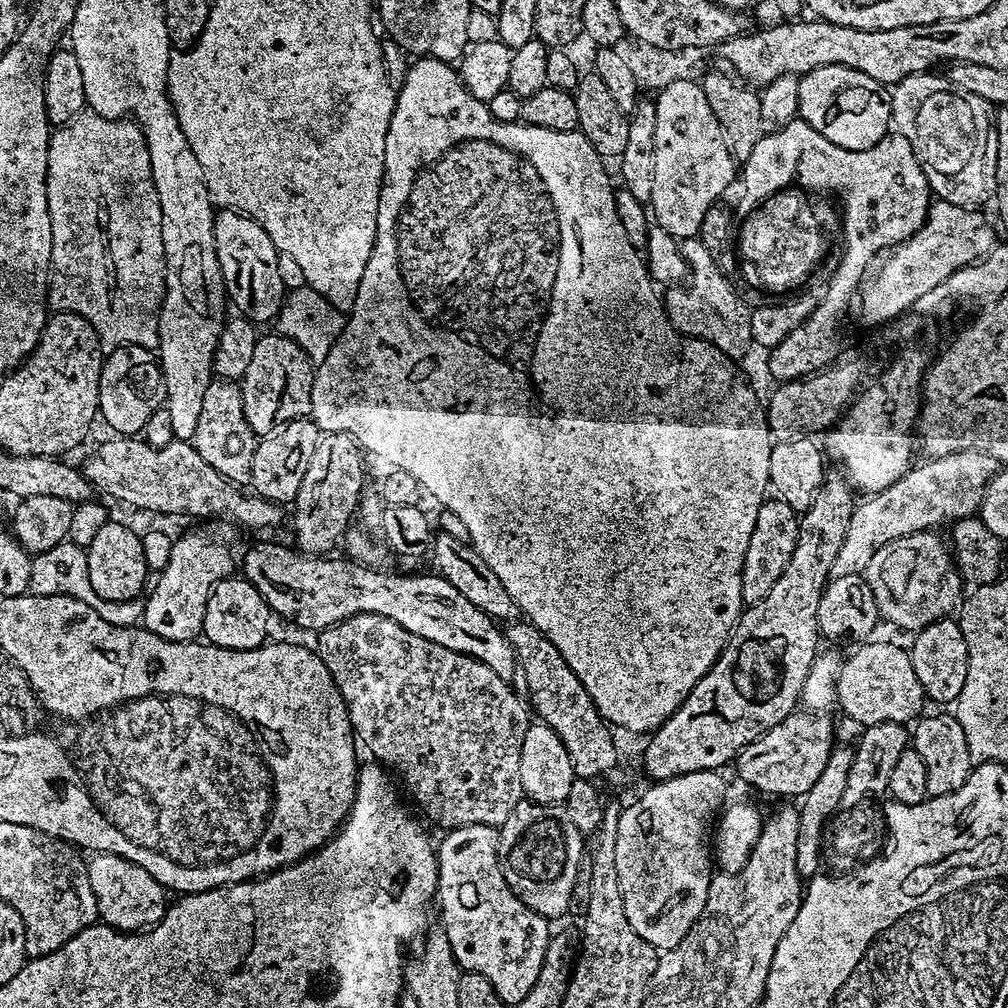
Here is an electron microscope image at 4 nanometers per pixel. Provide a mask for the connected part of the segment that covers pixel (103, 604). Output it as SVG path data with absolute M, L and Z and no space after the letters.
M71 542L54 546L45 552L37 552L32 556L30 566L30 586L28 592L33 596L73 596L75 600L86 602L106 622L119 628L131 628L141 623L144 615L144 600L107 600L90 586L90 570L88 569L88 553L85 549Z

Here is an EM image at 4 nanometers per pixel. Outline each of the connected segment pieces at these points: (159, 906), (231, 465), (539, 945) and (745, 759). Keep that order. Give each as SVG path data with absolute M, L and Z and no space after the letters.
M113 852L93 855L88 860L88 873L94 896L98 898L99 919L119 932L143 932L157 924L170 907L170 900L164 897L164 885L142 866L115 856Z
M216 378L210 386L206 386L198 427L194 429L190 442L198 454L202 454L203 460L222 474L222 478L237 486L249 483L250 465L254 462L258 438L254 430L250 430L250 422L246 422L246 410L242 410L242 394L237 381Z
M462 826L443 833L444 841L439 841L436 861L440 867L435 903L440 904L439 927L446 934L454 950L456 963L465 972L482 974L494 986L498 998L506 1006L522 1002L538 982L546 957L550 937L549 921L534 910L530 910L510 890L500 869L498 842L500 833L490 826Z
M797 710L778 722L762 738L750 742L734 761L734 769L752 788L768 796L797 796L803 798L821 777L834 747L831 715L811 710Z

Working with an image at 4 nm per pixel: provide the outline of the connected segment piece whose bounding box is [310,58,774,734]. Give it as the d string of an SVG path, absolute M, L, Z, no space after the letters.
M420 58L420 59L417 59L417 60L416 60L416 61L415 61L415 63L416 63L416 65L414 65L414 66L413 66L413 68L412 68L412 69L410 69L410 70L409 70L409 72L408 72L408 73L406 73L406 74L405 74L405 76L404 76L404 85L402 85L402 86L401 86L401 85L399 85L399 88L398 88L398 91L397 91L397 93L396 93L396 105L395 105L395 106L394 106L394 110L393 110L393 111L392 111L392 117L391 117L391 118L390 118L390 122L389 122L389 123L388 123L388 129L387 129L387 130L386 130L386 138L385 138L385 139L384 139L384 179L383 179L383 181L382 181L382 183L381 183L381 186L380 186L380 197L379 197L379 198L378 198L378 210L377 210L377 211L376 211L376 237L375 237L375 238L374 238L374 244L373 244L373 246L372 246L372 249L371 249L371 250L370 250L370 258L369 258L369 259L368 259L368 261L367 261L367 262L366 262L366 268L365 268L365 269L364 269L364 270L362 270L362 276L361 276L361 278L360 278L360 285L359 285L359 286L358 286L358 294L357 294L357 295L356 295L356 301L355 301L355 302L354 302L354 303L352 303L352 311L351 311L351 312L349 312L349 313L347 313L347 316L346 316L346 323L345 323L345 324L344 324L344 325L343 325L343 331L342 331L342 332L341 332L341 334L340 334L340 336L339 336L339 337L338 337L338 338L337 338L337 341L336 341L336 342L334 342L334 344L333 344L333 349L332 349L332 350L330 350L330 352L329 352L329 353L328 353L328 355L327 355L327 356L326 356L326 358L325 358L325 360L324 360L324 361L323 361L323 362L321 362L321 363L320 363L320 364L319 364L319 366L318 366L318 367L317 367L317 368L316 368L316 369L315 369L315 373L316 373L316 377L315 377L315 378L314 378L314 386L313 386L313 387L312 387L312 410L311 410L311 413L310 413L310 418L311 418L311 419L312 419L312 420L313 420L313 422L315 422L315 423L316 423L316 426L317 426L317 428L319 428L319 429L320 429L320 431L321 431L321 433L325 433L325 432L345 432L345 433L346 433L346 434L350 434L350 435L351 435L351 436L352 436L352 437L353 437L353 438L355 438L355 439L356 439L356 442L357 442L357 444L359 444L359 445L360 445L360 447L361 447L361 449L363 449L363 451L364 451L364 452L365 452L365 453L368 453L368 454L371 454L371 452L373 452L373 454L374 454L374 455L376 455L376 456L377 456L377 458L378 458L378 459L380 459L380 460L385 460L385 462L386 462L386 463L388 463L388 466L391 466L391 467L392 467L392 468L401 468L401 469L402 469L402 470L406 470L406 474L410 474L410 475L412 475L412 476L413 476L413 478L418 478L418 482L419 482L419 483L420 483L420 486L421 486L421 489L423 489L423 491L424 491L424 492L425 492L425 493L427 493L427 495L428 495L428 492L429 492L429 494L430 494L430 495L432 495L432 496L433 496L433 498L434 498L434 499L436 499L436 500L437 500L437 502L438 502L438 503L440 503L440 504L441 504L441 505L440 505L440 506L439 506L439 507L440 507L440 508L441 508L441 509L443 509L443 511L445 511L445 512L453 512L453 513L454 513L454 514L458 514L458 519L459 519L459 520L460 520L460 521L461 521L461 522L463 522L463 524L465 524L465 525L466 525L466 530L470 530L470 544L471 544L471 546L472 546L472 547L473 547L473 548L475 548L475 550L476 550L476 552L477 552L477 554L479 554L479 555L480 555L480 556L481 556L481 558L482 558L482 561L484 561L484 562L486 562L486 565L488 565L488 566L490 566L490 570L494 570L494 572L495 572L495 573L496 573L496 574L498 574L498 578L499 578L499 580L500 580L500 581L502 581L502 586L506 586L506 591L508 591L508 593L509 593L509 594L510 594L510 598L514 598L514 602L515 602L515 603L516 603L516 605L517 605L517 606L518 606L518 607L520 607L520 611L521 611L521 613L522 613L522 616L523 616L523 619L524 619L524 620L525 620L525 621L527 621L527 623L530 623L530 624L533 624L533 626L535 626L535 627L536 627L536 629L538 629L538 630L539 630L539 632L540 632L540 633L541 633L541 634L543 634L543 635L544 635L544 636L545 636L545 637L546 637L546 638L550 638L550 642L554 642L554 646L558 646L558 654L562 654L562 658L566 658L566 666L570 666L570 670L574 670L574 674L578 674L578 682L582 682L582 686L586 686L586 694L590 694L590 698L591 698L591 699L592 699L592 701L593 701L593 702L594 702L594 706L595 706L595 707L596 707L596 708L597 708L597 709L598 709L598 710L599 710L599 711L600 711L600 714L601 714L601 716L603 716L603 717L604 717L604 719L605 719L605 720L607 720L607 721L608 721L608 723L609 723L609 725L612 725L612 726L615 726L615 727L616 727L616 728L617 728L617 729L619 729L619 728L618 728L618 727L620 727L620 728L625 728L625 730L626 730L626 731L628 731L628 732L645 732L645 734L651 734L651 733L653 733L653 732L655 732L655 731L656 731L656 729L657 729L657 728L661 728L661 727L662 727L662 726L663 726L663 725L664 725L664 724L665 724L665 723L666 723L666 721L668 721L668 719L669 719L669 718L670 718L670 714L674 714L674 710L678 710L678 706L682 706L682 702L683 702L683 701L684 701L684 699L685 699L685 698L686 698L686 697L687 697L687 696L688 696L688 695L689 695L689 694L690 694L690 690L694 690L694 686L695 686L695 685L696 685L696 684L697 684L697 682L699 682L699 681L700 681L700 679L701 679L701 678L703 678L703 676L705 676L705 674L706 674L706 673L707 673L707 672L708 672L708 671L709 671L709 670L710 670L710 666L711 666L711 665L712 665L712 664L713 664L713 663L714 663L714 662L715 662L715 661L716 661L716 659L718 659L718 658L719 658L719 657L720 657L720 652L721 652L721 651L722 651L722 649L724 649L724 643L726 643L726 642L727 642L727 641L728 641L728 635L729 635L729 634L730 634L730 633L732 633L732 630L733 630L733 628L735 628L735 626L736 626L736 621L737 621L737 620L739 620L739 619L740 619L740 614L741 614L741 612L743 612L743 611L744 611L744 609L745 609L745 607L746 607L746 605L745 605L745 602L744 602L744 599L743 599L743 598L742 598L742 566L743 566L743 565L744 565L744 563L745 563L745 562L746 562L746 546L750 546L750 534L754 534L754 522L758 522L758 510L759 510L759 509L760 509L760 507L761 507L761 506L762 506L762 505L763 505L763 504L764 504L764 501L765 501L765 499L766 499L766 493L767 493L767 492L768 492L768 491L769 491L769 488L770 488L770 485L769 485L769 482L768 482L768 479L769 479L769 478L770 478L770 454L771 454L771 453L772 453L772 445L773 445L773 443L774 443L774 437L773 437L773 434L772 434L772 431L770 431L770 430L769 430L769 429L768 429L768 418L767 418L767 415L766 415L766 408L765 408L765 405L764 405L764 404L763 404L763 403L762 403L762 400L761 400L761 397L760 397L760 400L759 400L759 398L758 398L758 397L756 397L756 392L755 392L755 390L754 390L754 389L752 389L752 388L751 388L751 386L750 386L750 385L748 385L748 384L747 384L747 382L746 382L746 381L744 381L744 380L743 380L743 378L742 378L742 377L740 377L740 372L739 372L739 370L738 370L738 369L736 369L736 368L739 368L739 367L737 367L737 365L736 365L736 364L735 364L735 363L734 363L734 361L732 361L732 359L730 359L730 357L729 357L729 356L727 356L727 355L726 355L726 354L722 354L722 350L718 350L718 349L717 349L717 348L715 348L715 346L714 346L714 345L712 345L712 344L711 344L711 343L710 343L710 342L706 342L706 341L705 341L705 340L699 340L699 339L698 339L698 338L694 338L694 337L693 337L693 336L689 336L689 337L686 337L686 336L683 336L683 334L681 334L681 332L679 332L679 330L678 330L678 329L677 329L677 328L675 328L675 327L674 327L674 326L673 326L673 325L672 325L672 324L671 324L671 322L670 322L670 321L669 321L669 320L668 320L668 311L666 311L666 309L665 309L665 308L664 308L664 302L663 302L663 299L662 299L662 296L661 296L661 293L660 293L660 292L659 292L659 291L658 291L658 288L657 288L657 285L656 285L656 284L655 284L655 283L654 283L654 281L653 281L653 279L652 279L652 277L651 277L651 276L649 276L649 274L648 274L648 265L647 265L647 263L646 263L646 260L645 260L645 257L644 257L644 256L643 256L643 255L641 255L641 253L640 253L640 252L639 252L639 251L638 251L638 250L637 250L637 249L636 249L636 247L635 247L635 246L634 246L634 245L633 245L633 244L632 244L632 243L631 243L631 242L630 242L630 238L626 238L626 230L622 230L622 222L621 222L621 221L620 221L620 219L619 219L619 218L618 218L618 210L617 210L617 209L616 209L616 194L615 194L615 191L614 191L614 184L611 184L611 182L610 182L610 181L608 181L608 172L607 172L607 170L606 170L606 169L604 169L604 164L605 164L605 161L604 161L604 160L603 160L603 159L602 159L602 158L601 158L601 157L600 157L600 156L599 156L599 154L598 154L598 153L597 153L597 152L596 152L596 151L595 151L595 150L594 150L594 146L590 146L590 142L589 142L589 141L588 141L588 140L587 140L587 138L586 138L586 137L584 137L584 135L583 135L583 134L581 134L581 132L580 132L580 131L579 131L579 130L577 130L577 131L575 131L575 132L559 132L559 131L558 131L558 130L546 130L546 129L545 129L545 128L542 128L542 127L540 127L540 126L530 126L530 125L529 125L529 124L525 124L525 123L523 123L523 122L517 122L517 123L514 123L514 124L511 124L511 123L510 123L510 122L498 122L498 121L497 121L497 120L496 120L496 119L494 119L494 118L493 118L493 116L492 116L492 115L491 115L491 114L490 114L490 110L489 110L489 109L488 109L488 105L487 105L487 103L485 103L485 101L482 101L482 100L479 100L479 99L478 99L478 98L474 98L474 94L470 94L470 92L469 92L469 91L468 91L468 90L466 90L466 89L465 89L465 88L464 88L464 84L463 84L463 83L462 83L462 82L461 82L461 80L460 80L460 74L459 74L459 71L457 71L457 69L456 69L456 68L455 68L455 67L453 67L453 65L452 65L452 64L451 64L451 63L449 63L449 61L447 61L447 60L430 60L430 59L427 59L427 58Z

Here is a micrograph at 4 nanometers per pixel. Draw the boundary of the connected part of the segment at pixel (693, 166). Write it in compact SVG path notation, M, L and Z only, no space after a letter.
M678 81L671 82L670 85L660 89L655 97L656 101L656 125L654 126L654 186L652 187L652 199L650 201L650 216L654 221L655 227L666 230L671 236L675 236L677 240L683 242L689 238L695 237L699 233L702 226L702 218L706 218L706 210L711 204L717 203L721 199L720 196L732 184L732 179L737 179L738 165L733 160L730 150L724 141L722 130L718 126L718 122L714 118L714 114L710 110L710 102L706 102L706 94L703 87L697 81Z

